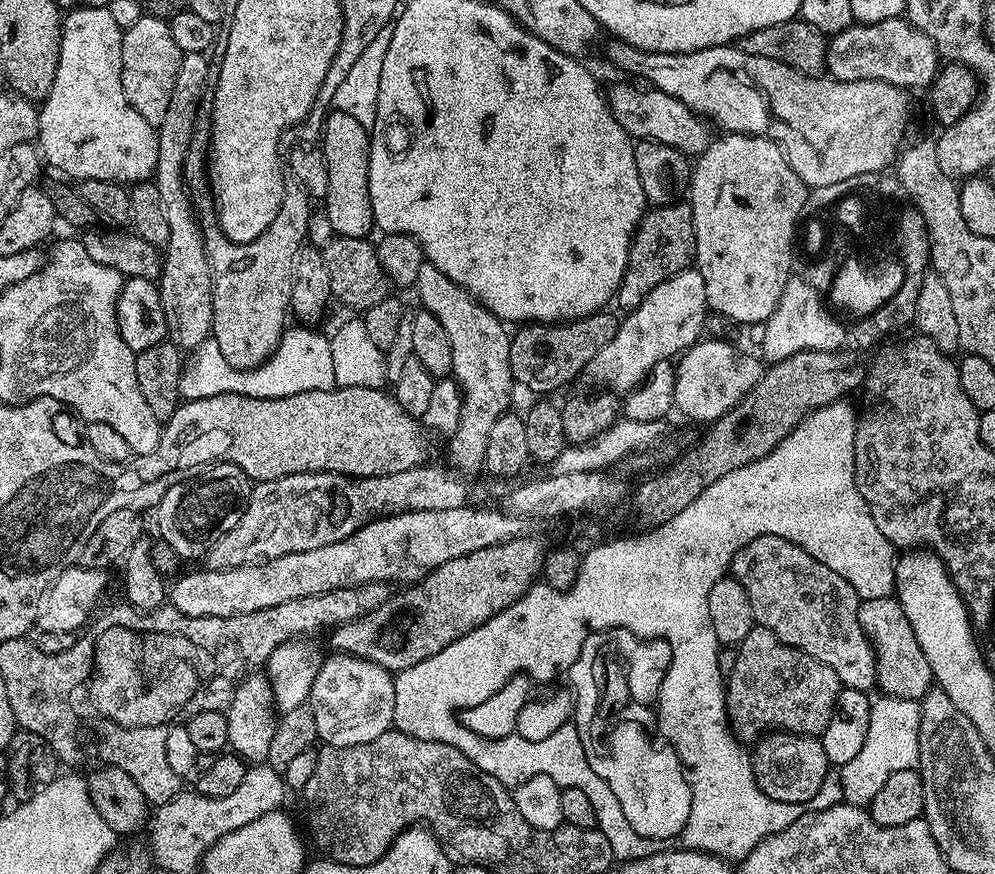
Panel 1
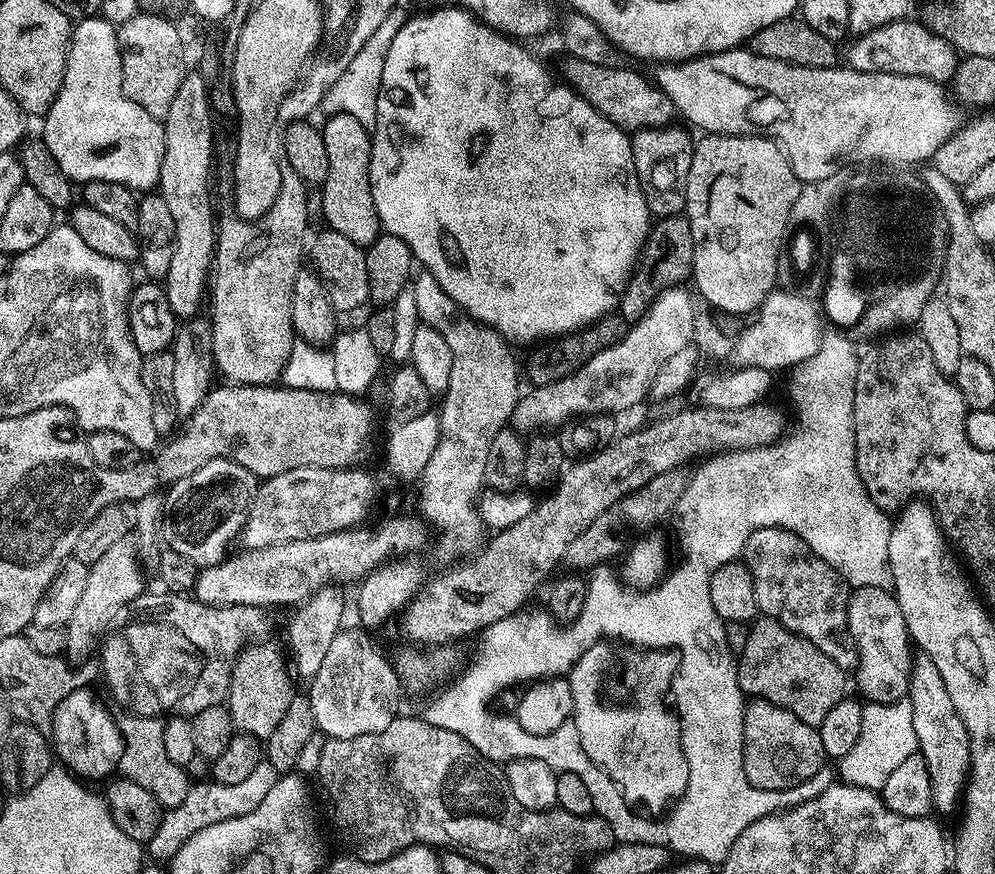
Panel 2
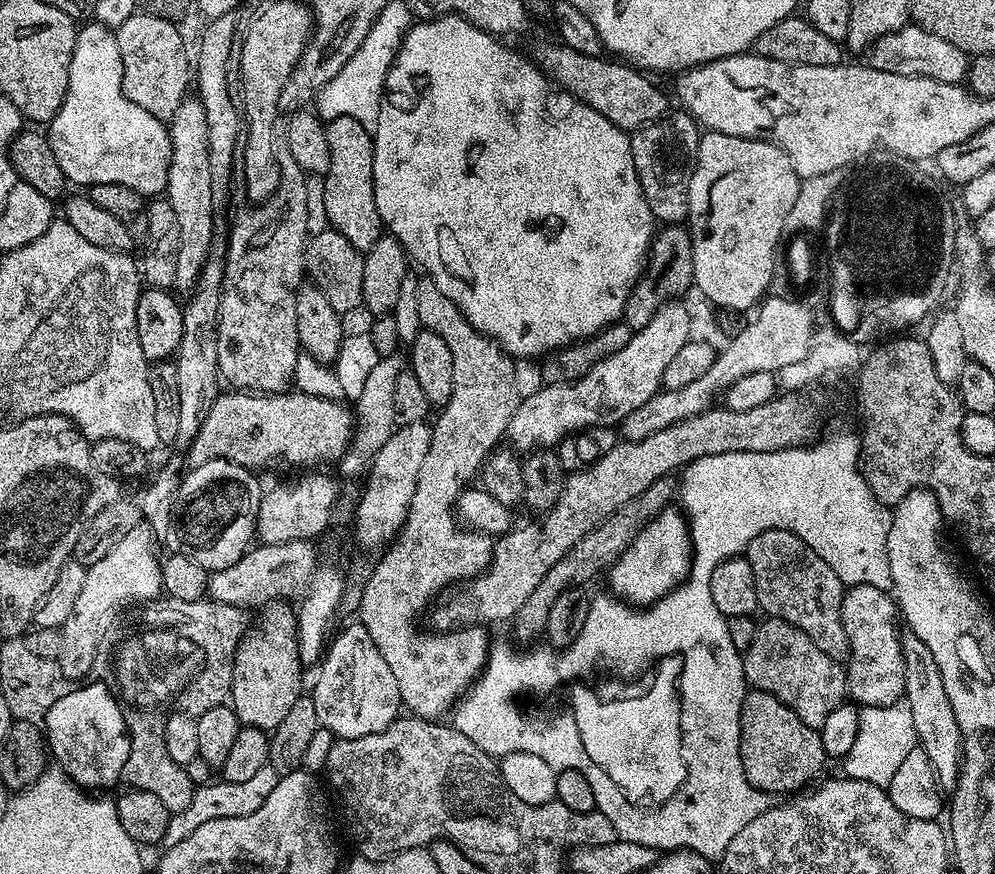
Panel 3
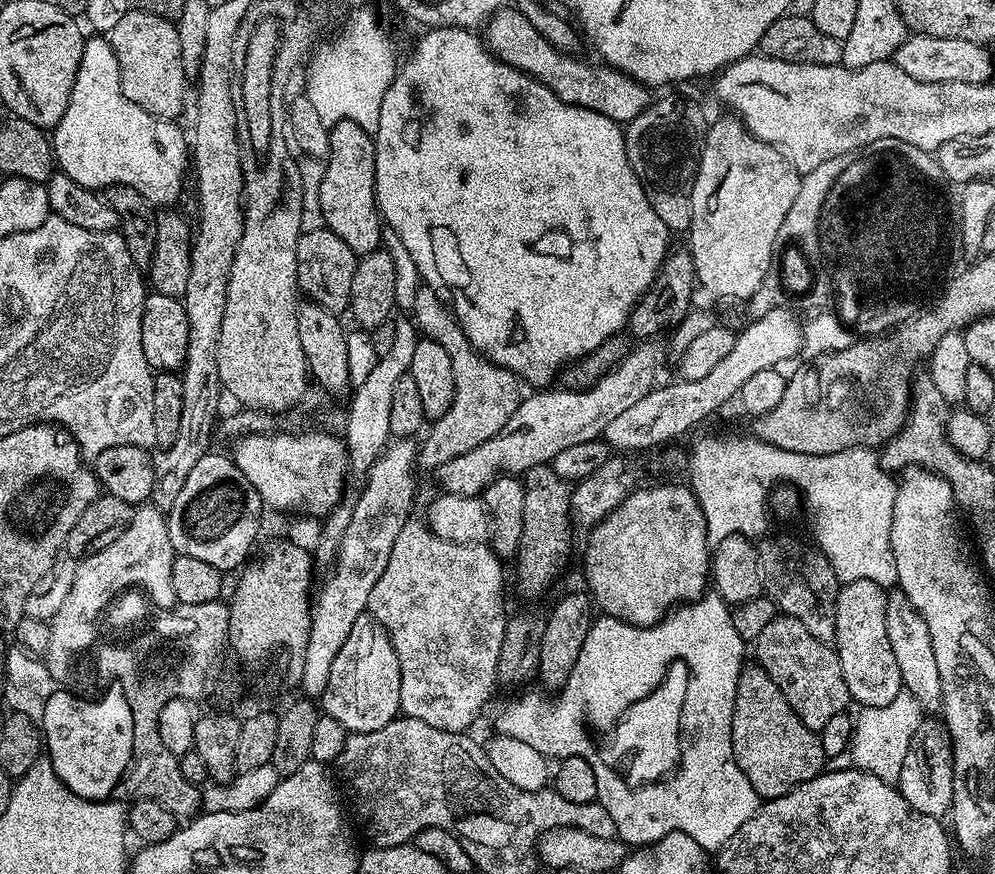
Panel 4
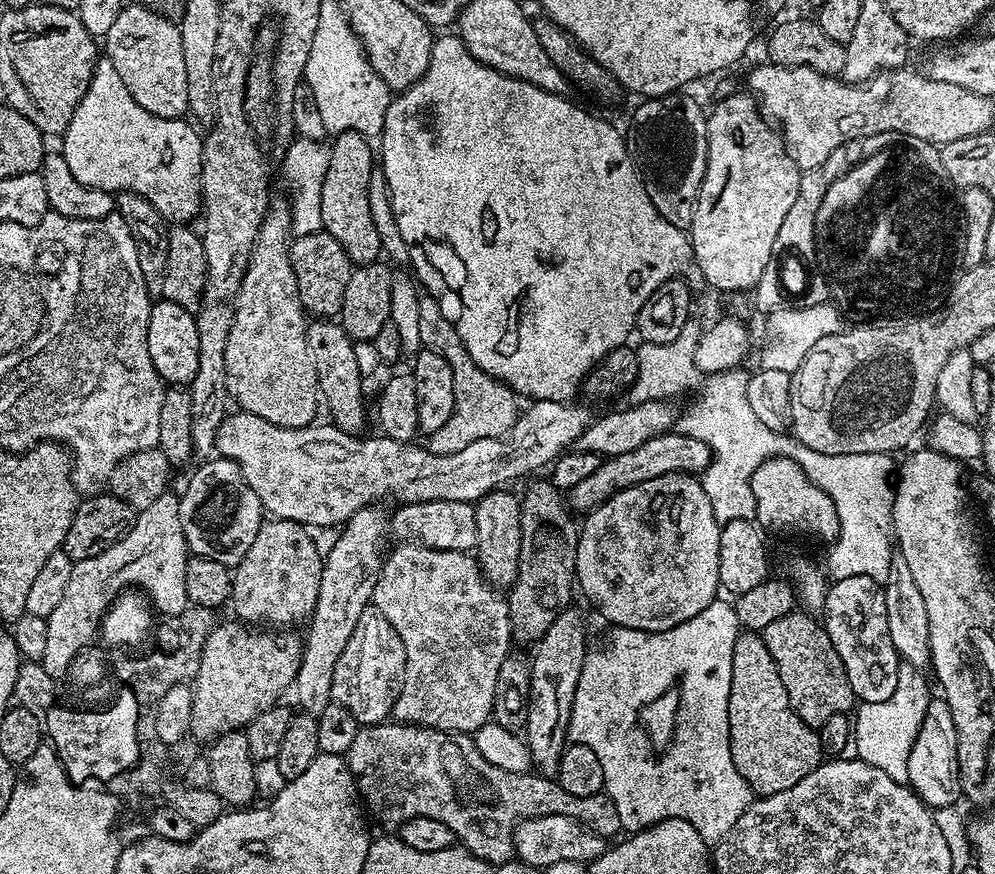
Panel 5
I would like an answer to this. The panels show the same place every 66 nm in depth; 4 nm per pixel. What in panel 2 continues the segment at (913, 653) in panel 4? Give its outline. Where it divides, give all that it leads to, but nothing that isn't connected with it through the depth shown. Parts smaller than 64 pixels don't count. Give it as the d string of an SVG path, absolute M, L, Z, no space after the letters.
M920 654L915 657L912 665L912 683L908 685L906 698L914 714L914 734L918 755L926 762L926 770L930 776L932 807L937 813L952 812L956 808L956 803L961 803L970 780L970 773L973 771L972 751L966 726L962 718L958 718L958 710L954 710L954 702L950 702L946 682L942 682L942 674L938 674L938 666L934 666L934 662L930 662L928 656Z

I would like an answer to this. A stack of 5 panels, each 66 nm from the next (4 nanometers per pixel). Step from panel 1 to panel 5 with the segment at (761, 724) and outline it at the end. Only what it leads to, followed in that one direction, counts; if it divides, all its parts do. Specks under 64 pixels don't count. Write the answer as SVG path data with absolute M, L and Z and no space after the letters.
M793 610L766 626L762 635L766 650L770 650L770 658L774 658L774 666L778 666L782 686L786 686L786 698L790 698L790 706L794 706L802 722L819 729L826 718L853 711L857 699L850 690L846 666L842 666L842 658L838 658L834 642L830 642L828 632L815 615Z

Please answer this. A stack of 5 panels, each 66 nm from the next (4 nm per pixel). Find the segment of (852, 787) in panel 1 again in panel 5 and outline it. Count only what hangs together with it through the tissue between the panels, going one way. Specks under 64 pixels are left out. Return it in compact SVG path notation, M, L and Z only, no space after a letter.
M901 663L894 694L890 694L886 702L861 703L854 712L855 755L870 766L878 766L878 770L890 774L890 778L894 778L894 782L899 784L908 782L910 750L914 746L914 738L918 738L922 718L926 718L926 706L930 693L923 676L921 669L911 668L909 664Z

